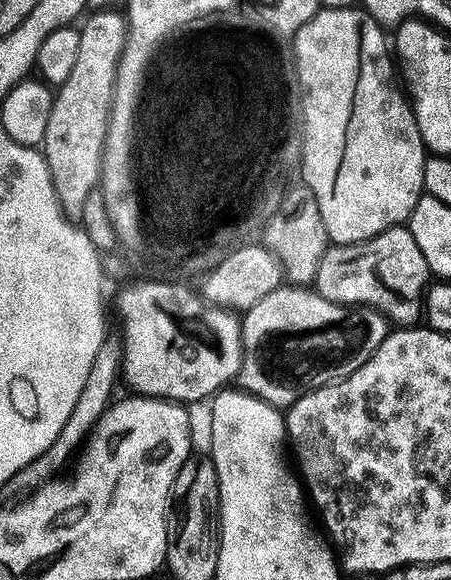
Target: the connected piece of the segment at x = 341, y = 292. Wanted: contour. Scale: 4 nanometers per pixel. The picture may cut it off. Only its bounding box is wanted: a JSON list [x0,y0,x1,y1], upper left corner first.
[314,226,433,329]

